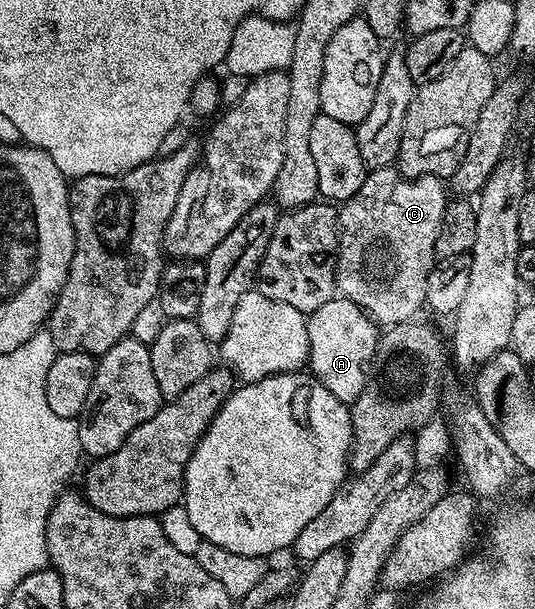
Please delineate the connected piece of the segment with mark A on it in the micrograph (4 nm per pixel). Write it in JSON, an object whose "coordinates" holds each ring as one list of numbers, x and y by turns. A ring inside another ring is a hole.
{"coordinates":[[344,297,331,298,327,305,319,305,319,309,308,312,305,324,309,342,308,370,313,378,331,389,339,401,353,404,359,393,363,393,365,381,369,378,377,352,378,324,359,305]]}

